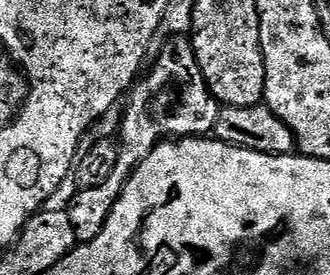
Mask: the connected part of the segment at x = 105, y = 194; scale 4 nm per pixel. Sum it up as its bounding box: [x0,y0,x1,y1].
[66,84,171,244]

